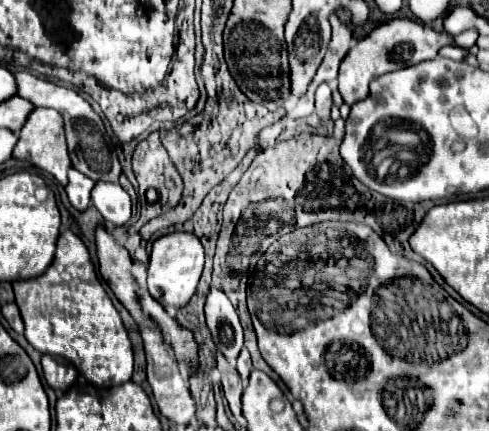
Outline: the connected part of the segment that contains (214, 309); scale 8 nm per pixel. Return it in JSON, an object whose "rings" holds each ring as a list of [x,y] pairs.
{"rings":[[[211,289],[205,301],[205,317],[207,327],[211,329],[211,337],[219,351],[227,359],[235,359],[239,349],[243,347],[243,327],[239,323],[239,315],[227,295],[219,289]]]}

